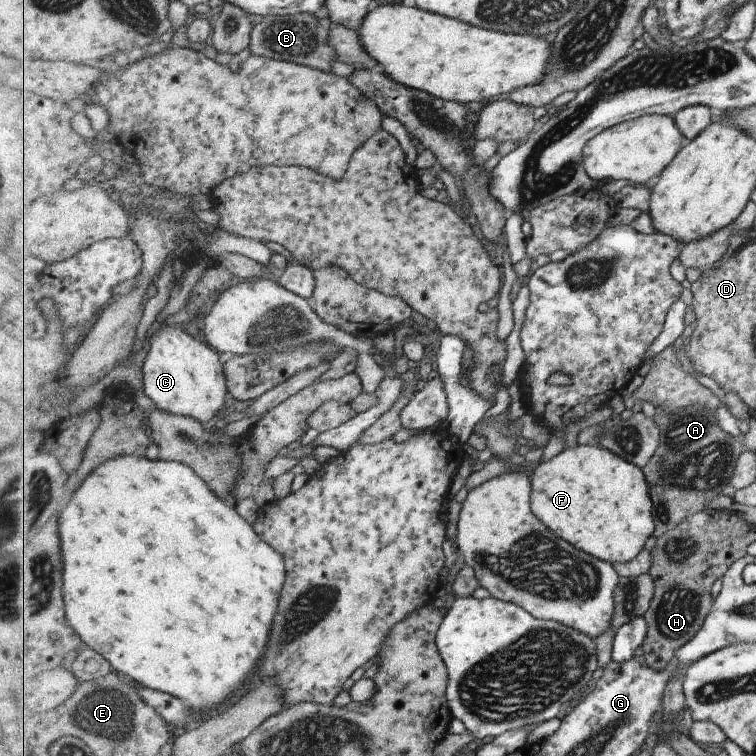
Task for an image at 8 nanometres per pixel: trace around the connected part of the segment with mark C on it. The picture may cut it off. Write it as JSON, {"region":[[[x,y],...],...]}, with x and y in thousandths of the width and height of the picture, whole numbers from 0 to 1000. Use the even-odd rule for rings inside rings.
{"region":[[[206,431],[201,433],[193,447],[198,451],[198,458],[189,476],[189,516],[197,525],[204,537],[210,542],[226,545],[226,548],[237,548],[237,550],[249,550],[258,553],[267,560],[275,560],[284,556],[299,538],[307,532],[304,528],[304,517],[302,516],[302,504],[299,495],[295,492],[295,481],[292,481],[292,471],[279,463],[272,455],[266,455],[255,438],[242,437],[239,431]]]}

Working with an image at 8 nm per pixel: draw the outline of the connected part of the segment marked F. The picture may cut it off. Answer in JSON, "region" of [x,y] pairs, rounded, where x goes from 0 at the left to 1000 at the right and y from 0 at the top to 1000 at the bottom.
{"region":[[[763,586],[763,590],[742,597],[728,608],[714,611],[702,631],[705,680],[765,726],[795,741],[811,746],[840,741],[868,704],[862,652],[852,620],[792,587]]]}

